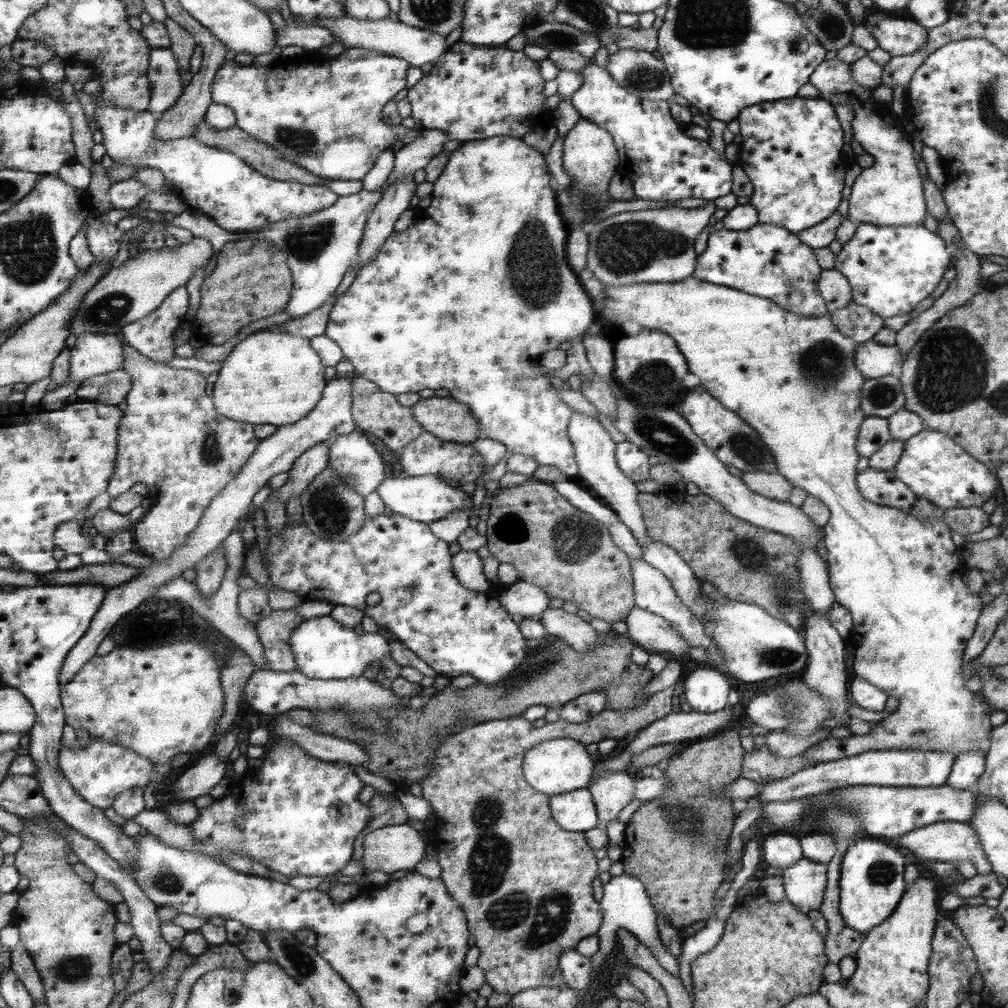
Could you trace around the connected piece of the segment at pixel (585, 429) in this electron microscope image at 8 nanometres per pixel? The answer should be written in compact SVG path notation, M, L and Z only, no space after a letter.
M577 412L573 413L568 422L568 436L574 445L574 459L578 465L578 483L608 505L640 544L647 535L642 510L637 502L637 495L640 492L637 491L635 483L617 466L616 443L597 420Z

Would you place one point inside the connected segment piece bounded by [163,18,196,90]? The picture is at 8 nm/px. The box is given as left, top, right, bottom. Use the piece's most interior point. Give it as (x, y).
(182, 44)

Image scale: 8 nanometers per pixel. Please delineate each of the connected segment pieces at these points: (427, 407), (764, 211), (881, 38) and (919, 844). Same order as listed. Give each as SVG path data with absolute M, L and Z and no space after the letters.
M450 397L431 398L417 400L411 407L411 417L415 418L422 425L422 430L431 433L443 441L453 441L454 443L469 444L475 439L479 439L478 422L467 406L455 401Z
M816 96L759 103L742 108L736 121L742 138L736 163L752 184L753 192L748 197L748 204L758 211L759 223L779 225L797 234L821 223L837 208L839 194L844 186L843 176L845 170L853 164L853 159L849 160L844 153L841 154L843 132L829 101Z
M881 10L865 16L862 25L875 38L877 47L891 57L914 53L929 35L928 29L911 18Z
M937 822L926 825L901 835L893 840L897 846L903 846L917 857L923 857L933 862L949 862L955 866L960 862L971 862L976 868L976 874L991 873L990 861L982 849L979 837L971 826L961 822Z

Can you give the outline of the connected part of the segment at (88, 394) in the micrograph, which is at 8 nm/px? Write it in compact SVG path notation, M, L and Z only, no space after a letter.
M119 369L84 380L75 393L80 400L117 406L127 400L132 386L131 374L125 369Z

